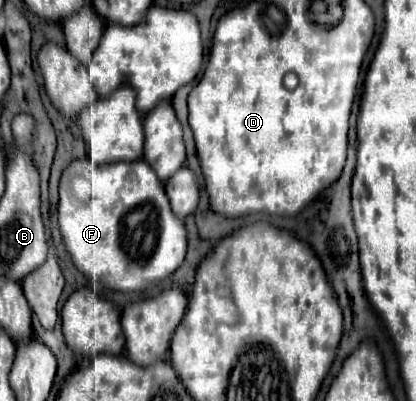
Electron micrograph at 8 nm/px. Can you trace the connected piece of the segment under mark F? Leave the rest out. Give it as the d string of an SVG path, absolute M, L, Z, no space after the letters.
M83 159L83 161L73 161L61 177L61 185L59 185L59 229L61 235L65 239L65 247L75 263L75 267L89 277L91 281L99 281L101 285L109 287L109 289L117 289L117 291L143 291L147 287L153 287L161 281L165 281L169 275L173 275L179 265L185 259L187 253L187 229L185 223L179 221L179 217L175 217L175 213L171 213L171 203L167 201L167 195L163 193L163 185L159 185L159 179L155 177L155 173L151 173L151 165L147 165L147 161L139 159L139 161L119 161L119 165L91 165L91 161Z

